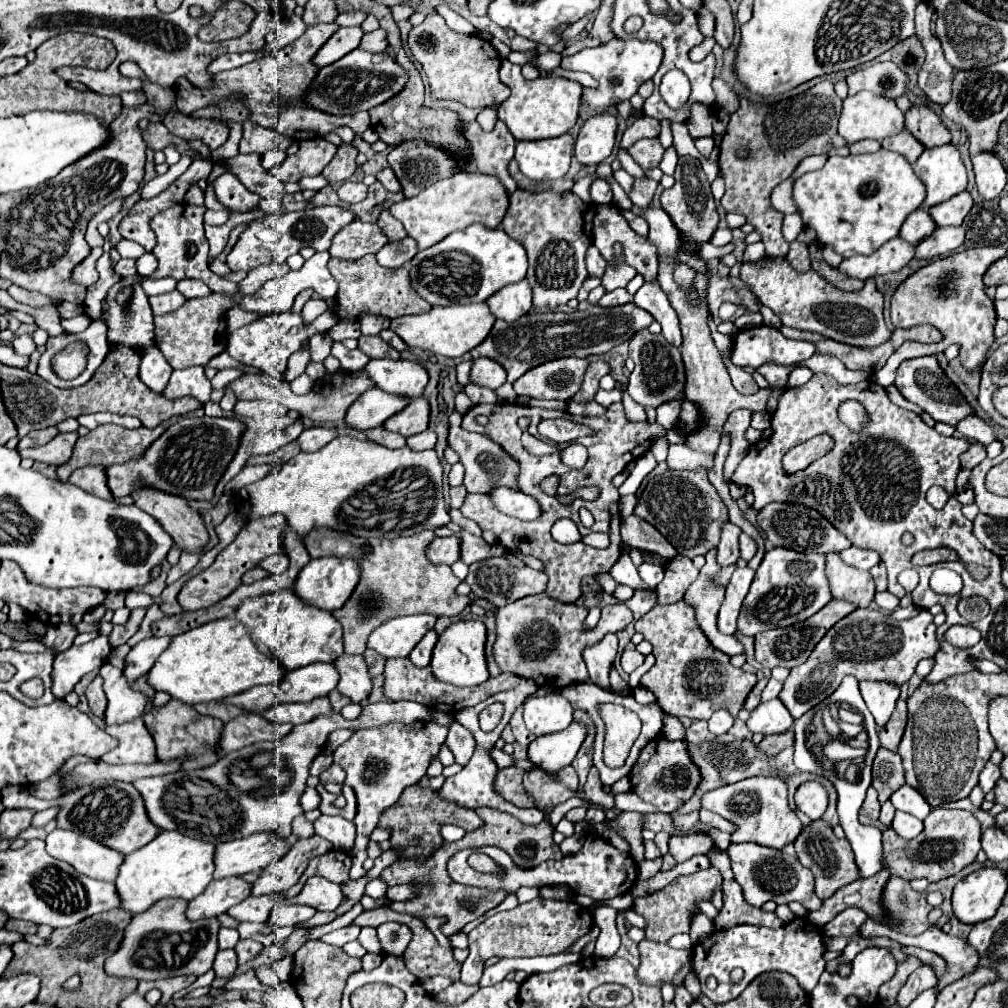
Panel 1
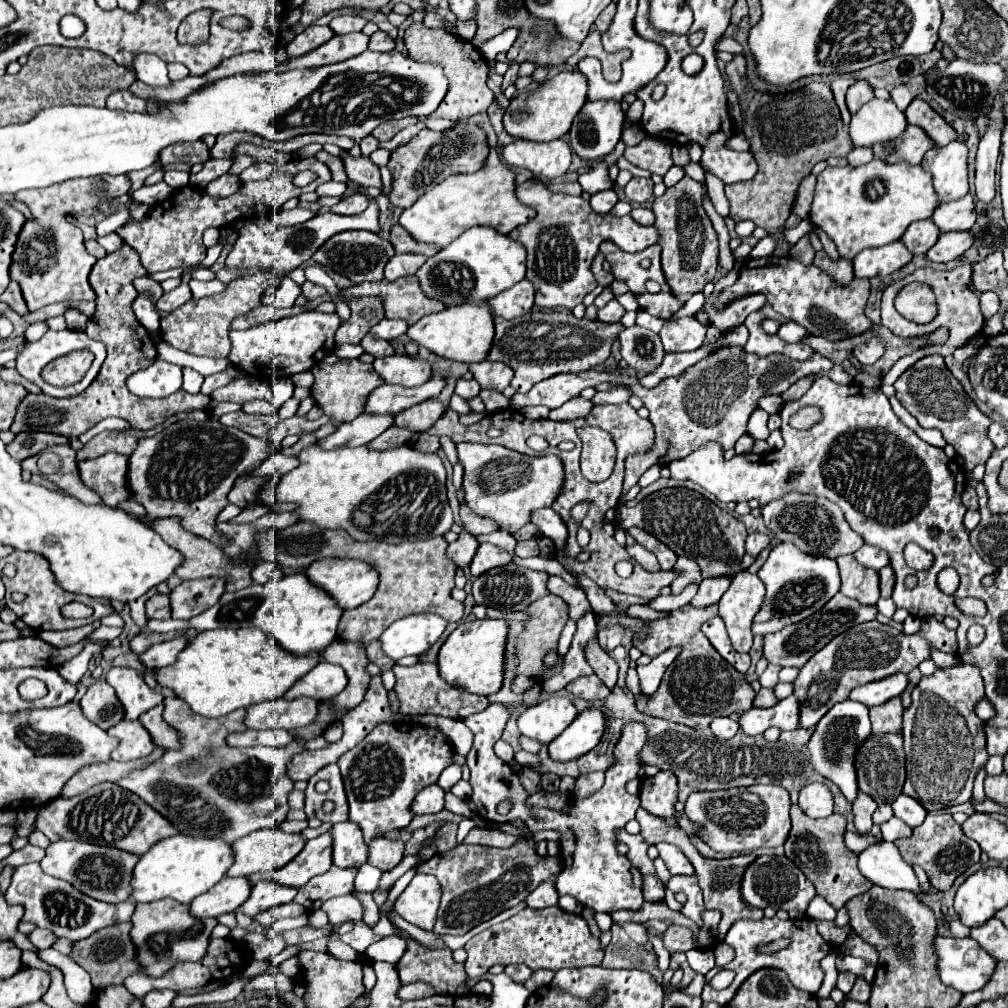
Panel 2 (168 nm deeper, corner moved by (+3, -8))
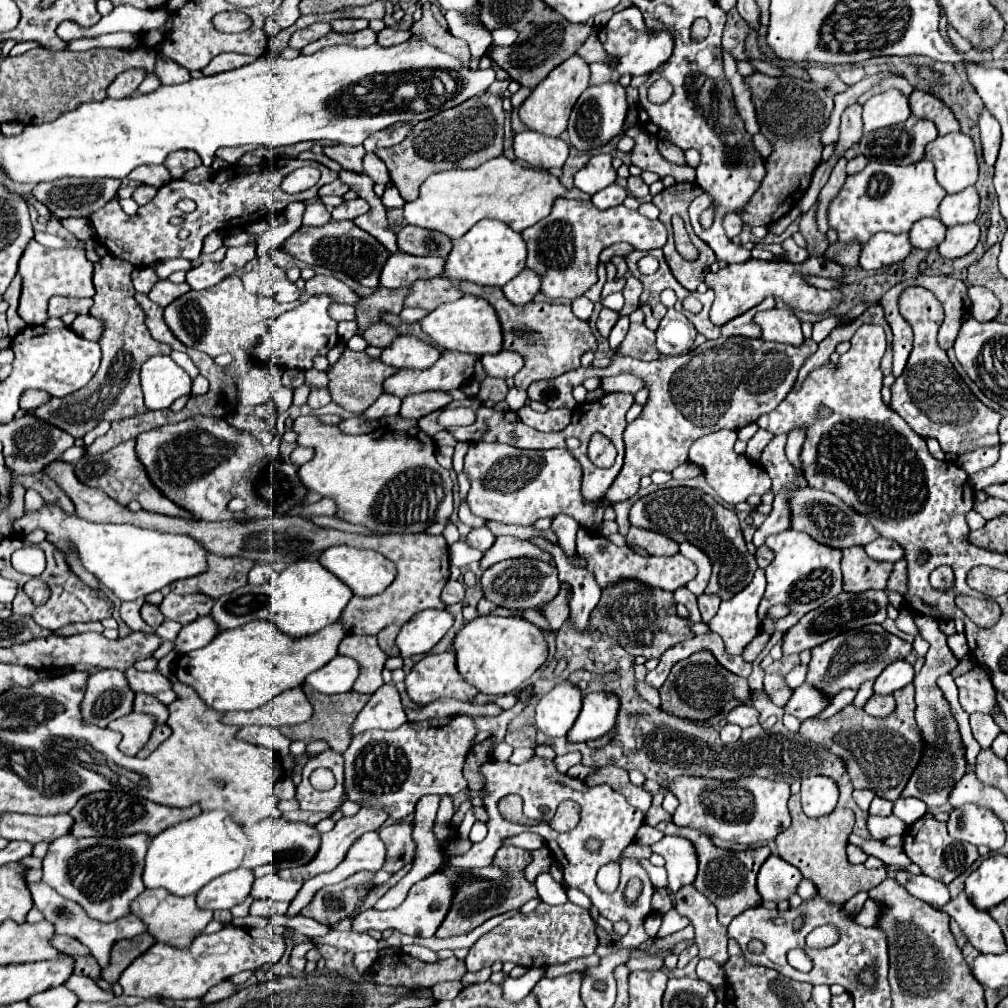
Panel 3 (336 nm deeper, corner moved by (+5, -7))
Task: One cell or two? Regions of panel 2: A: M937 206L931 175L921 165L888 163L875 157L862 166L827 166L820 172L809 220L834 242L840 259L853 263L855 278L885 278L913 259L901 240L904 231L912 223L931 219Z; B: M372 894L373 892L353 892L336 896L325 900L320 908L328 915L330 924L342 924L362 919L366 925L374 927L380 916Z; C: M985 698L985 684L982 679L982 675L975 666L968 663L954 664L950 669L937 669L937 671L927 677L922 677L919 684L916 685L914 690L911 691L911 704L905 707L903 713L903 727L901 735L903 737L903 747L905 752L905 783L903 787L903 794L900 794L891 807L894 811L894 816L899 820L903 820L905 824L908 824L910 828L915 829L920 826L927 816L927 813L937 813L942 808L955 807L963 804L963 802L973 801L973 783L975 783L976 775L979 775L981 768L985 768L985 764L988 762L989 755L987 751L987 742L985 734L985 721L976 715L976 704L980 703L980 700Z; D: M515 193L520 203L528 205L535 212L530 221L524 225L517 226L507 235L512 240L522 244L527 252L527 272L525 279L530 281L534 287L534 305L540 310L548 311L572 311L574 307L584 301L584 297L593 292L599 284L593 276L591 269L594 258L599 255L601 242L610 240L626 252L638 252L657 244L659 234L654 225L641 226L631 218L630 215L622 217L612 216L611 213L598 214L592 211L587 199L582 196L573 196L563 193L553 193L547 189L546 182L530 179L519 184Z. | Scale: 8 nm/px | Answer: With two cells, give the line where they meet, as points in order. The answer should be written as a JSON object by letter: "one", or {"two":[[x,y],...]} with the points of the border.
{"A":{"two":[[900,239],[882,246],[863,249],[850,260]]},"B":{"two":[[353,893],[361,903],[362,918]]},"C":{"two":[[903,793],[913,797],[927,812]]},"D":"one"}

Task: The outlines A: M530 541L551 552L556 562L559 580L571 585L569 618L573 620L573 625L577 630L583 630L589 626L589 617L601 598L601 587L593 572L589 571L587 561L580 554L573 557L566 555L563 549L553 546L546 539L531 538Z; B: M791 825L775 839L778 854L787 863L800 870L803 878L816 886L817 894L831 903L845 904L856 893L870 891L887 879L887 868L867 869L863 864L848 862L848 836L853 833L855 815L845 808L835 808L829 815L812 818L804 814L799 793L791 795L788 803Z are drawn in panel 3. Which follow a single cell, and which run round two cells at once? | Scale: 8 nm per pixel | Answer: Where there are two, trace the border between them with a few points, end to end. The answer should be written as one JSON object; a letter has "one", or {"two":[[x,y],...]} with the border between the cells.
{"A":"one","B":"one"}

